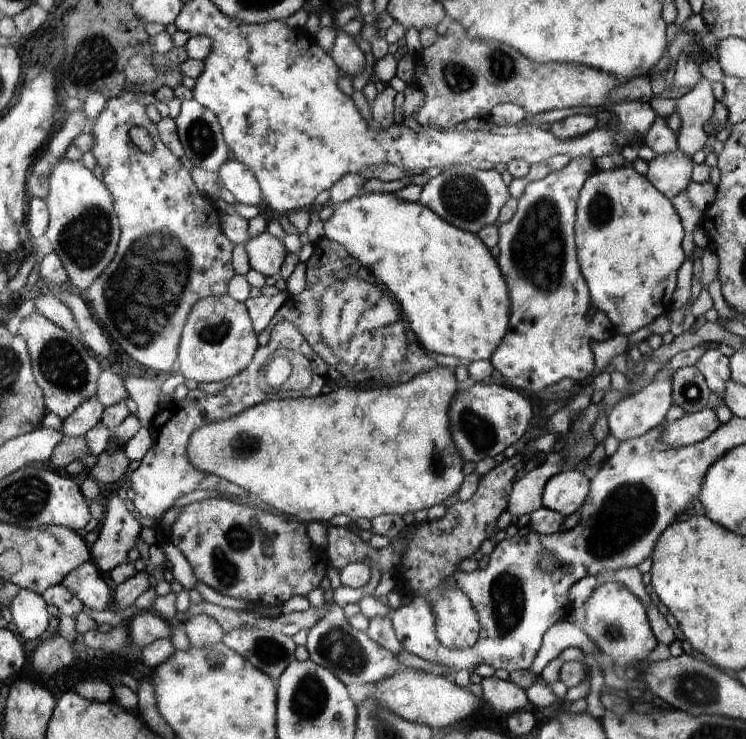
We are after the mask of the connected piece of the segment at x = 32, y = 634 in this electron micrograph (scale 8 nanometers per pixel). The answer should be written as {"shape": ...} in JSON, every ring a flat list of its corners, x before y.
{"shape":[[21,588,8,607,12,622,16,624,18,637,22,641,36,640,46,635,50,619,47,604,40,593]]}

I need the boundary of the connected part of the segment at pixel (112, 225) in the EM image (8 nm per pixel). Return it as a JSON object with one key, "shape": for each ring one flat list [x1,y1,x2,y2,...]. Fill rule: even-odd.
{"shape":[[65,156,52,167,49,176,49,194,45,199,49,210,46,238,51,242,53,251,66,269,69,276,68,282,74,290,82,294,104,272,104,268,114,260,117,251,121,228,112,202,112,195,106,185,94,176,92,170,83,166,82,160,74,162]]}

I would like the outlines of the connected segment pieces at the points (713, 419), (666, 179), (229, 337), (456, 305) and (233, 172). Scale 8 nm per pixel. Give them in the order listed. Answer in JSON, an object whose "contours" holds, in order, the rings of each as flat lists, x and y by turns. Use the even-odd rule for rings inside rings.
{"contours":[[[706,407,703,411,684,415,667,424,661,441,671,447,693,445,706,440,720,425,716,413]],[[679,148,673,153,658,155,649,162,646,178,666,198,674,198,676,194,687,188,691,181,694,162]],[[228,294,200,299,193,304,181,334,177,354,181,375,206,384,230,380,252,362,258,347,257,332,245,303]],[[362,191,360,194,352,197,351,199,334,205,334,214,324,222,325,236,330,240,336,241,341,244,354,258,358,261,362,267,368,269,378,280,378,284,382,282,382,288,386,286,385,293,392,296,394,302,398,298,398,304,400,312,404,312,406,327,411,328,410,333,412,338,419,341,419,344,427,352,437,352,438,354,444,354,444,356,456,356,467,361,488,361,492,356,492,353,498,348,498,345,502,342,504,336,508,332,508,323,511,313,511,300,509,297,508,288,506,288,506,282,500,274,500,268,496,264,496,260,490,256,488,248,482,244,482,240,478,238,477,234,470,231,463,231,456,228,454,225,447,223,443,218,436,216,436,213,425,206,422,206,419,202,404,202,396,199,394,193,371,193,368,191]],[[226,159,217,172,222,178,223,186,234,195,237,202,257,208,264,204,264,197,254,173,238,159]]]}

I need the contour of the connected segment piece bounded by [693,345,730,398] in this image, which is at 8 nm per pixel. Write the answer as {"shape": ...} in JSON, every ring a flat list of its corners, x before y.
{"shape":[[713,345,693,365,705,376,709,391,723,398,726,384,730,380,729,358]]}

